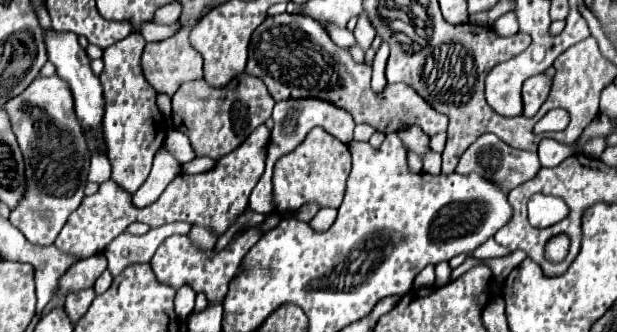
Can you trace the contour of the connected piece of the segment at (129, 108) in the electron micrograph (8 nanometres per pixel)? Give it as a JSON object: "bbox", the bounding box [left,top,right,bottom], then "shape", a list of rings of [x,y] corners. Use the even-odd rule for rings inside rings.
{"bbox":[100,32,166,192],"shape":[[[132,32],[120,42],[104,50],[104,70],[100,84],[104,88],[102,130],[108,144],[108,160],[112,164],[112,180],[128,192],[136,192],[150,174],[152,158],[166,138],[166,122],[156,108],[156,90],[146,82],[140,68],[140,54],[146,40],[140,32]]]}

